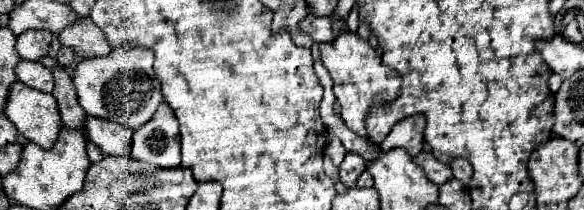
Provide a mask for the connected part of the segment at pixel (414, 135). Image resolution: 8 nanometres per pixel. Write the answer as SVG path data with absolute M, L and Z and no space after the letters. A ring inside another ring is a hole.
M422 114L408 116L408 118L400 120L398 124L394 124L394 128L386 136L386 140L380 144L380 148L390 150L390 148L400 146L406 152L410 152L410 156L416 156L422 150L424 124L426 124L426 120L424 120Z

